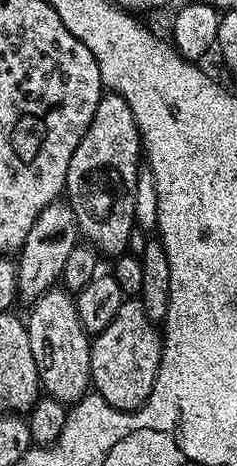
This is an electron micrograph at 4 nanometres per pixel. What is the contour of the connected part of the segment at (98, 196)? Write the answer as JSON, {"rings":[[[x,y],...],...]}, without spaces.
{"rings":[[[104,93],[97,104],[97,112],[93,112],[93,120],[81,144],[77,144],[77,152],[73,152],[73,160],[69,160],[65,187],[65,198],[73,208],[80,235],[94,246],[100,255],[118,256],[128,249],[127,241],[131,238],[131,230],[136,229],[133,196],[140,169],[141,135],[133,120],[133,112],[121,95]]]}

